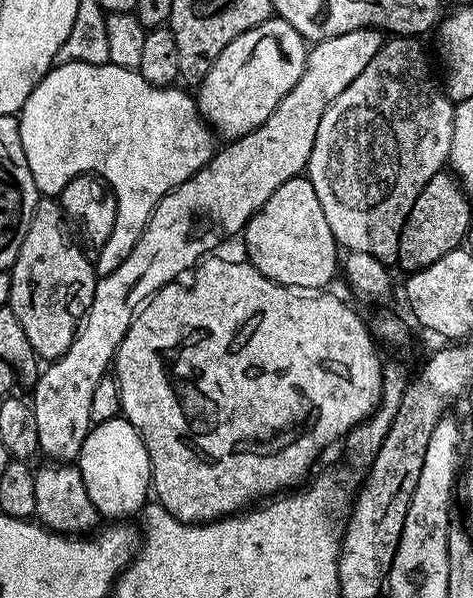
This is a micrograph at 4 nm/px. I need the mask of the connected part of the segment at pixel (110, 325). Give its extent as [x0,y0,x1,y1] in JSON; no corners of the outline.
[33,29,384,463]

